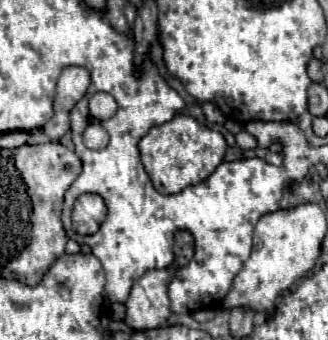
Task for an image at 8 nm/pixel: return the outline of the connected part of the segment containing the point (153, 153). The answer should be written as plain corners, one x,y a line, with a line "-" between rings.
177,114
173,120
151,128
139,142
141,162
161,194
177,194
191,184
203,182
223,162
225,150
227,142
221,132
203,126
187,114

